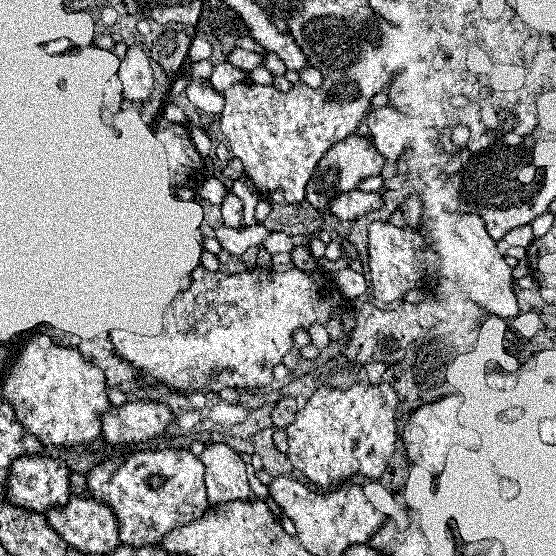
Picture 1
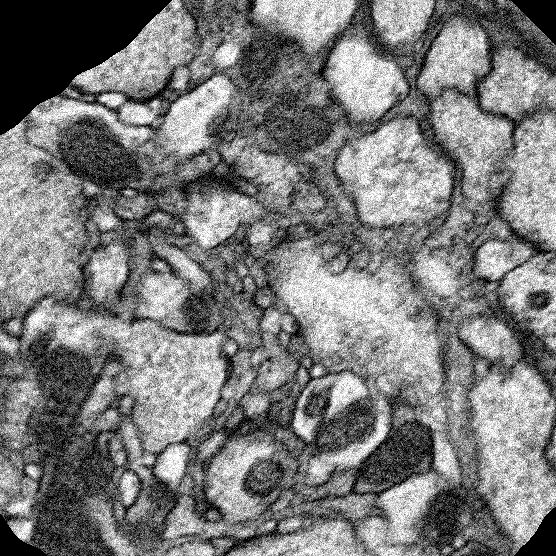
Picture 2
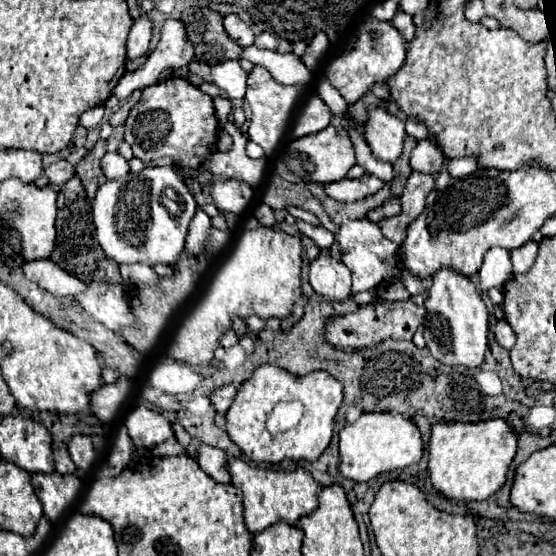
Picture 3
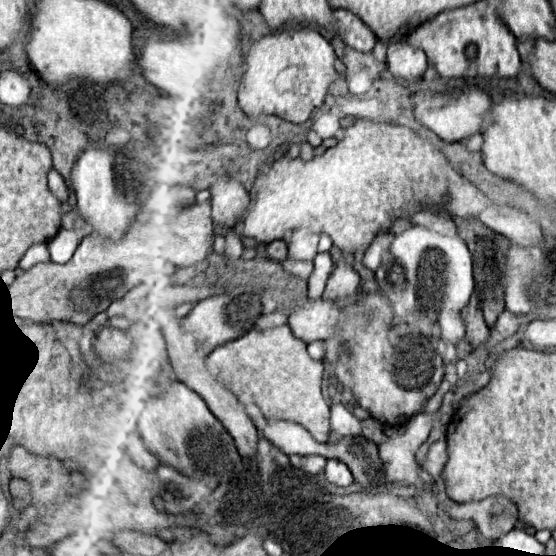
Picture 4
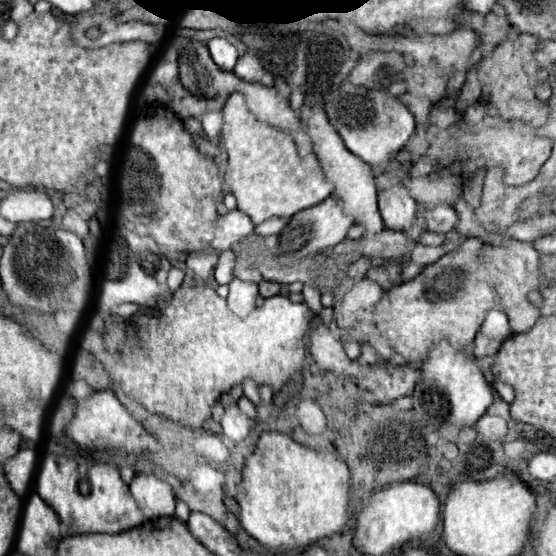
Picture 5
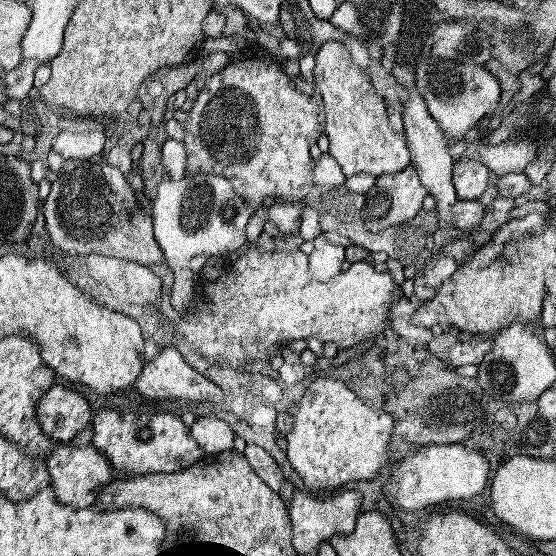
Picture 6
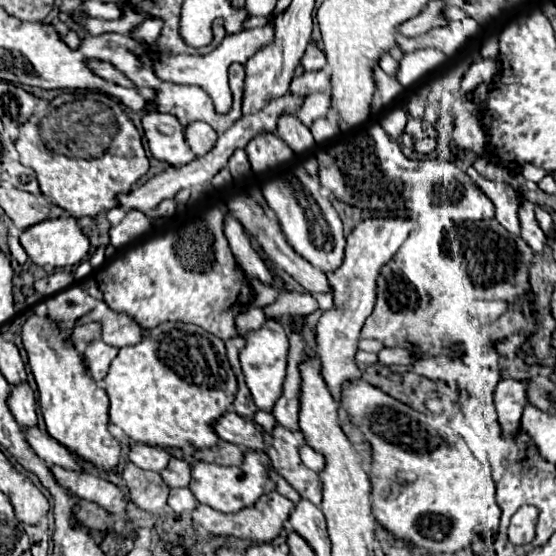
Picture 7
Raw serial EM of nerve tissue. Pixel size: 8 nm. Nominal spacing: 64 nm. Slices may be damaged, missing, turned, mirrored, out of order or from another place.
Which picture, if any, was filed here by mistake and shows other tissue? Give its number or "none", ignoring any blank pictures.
7

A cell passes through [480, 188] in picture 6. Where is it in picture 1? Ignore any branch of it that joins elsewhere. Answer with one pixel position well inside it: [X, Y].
[391, 132]

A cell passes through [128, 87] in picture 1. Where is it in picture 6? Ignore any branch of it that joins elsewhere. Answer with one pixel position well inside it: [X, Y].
[214, 25]

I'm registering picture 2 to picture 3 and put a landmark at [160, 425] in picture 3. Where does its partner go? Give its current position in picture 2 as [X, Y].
[486, 252]

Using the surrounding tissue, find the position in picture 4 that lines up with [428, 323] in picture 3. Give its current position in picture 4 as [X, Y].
[139, 196]

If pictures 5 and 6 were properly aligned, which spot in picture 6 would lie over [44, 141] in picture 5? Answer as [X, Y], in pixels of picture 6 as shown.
[112, 65]

